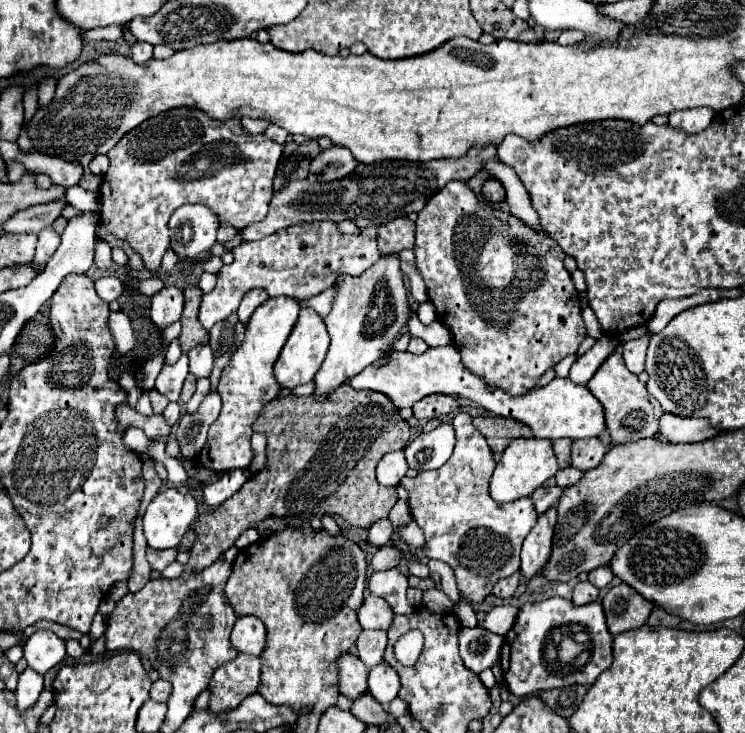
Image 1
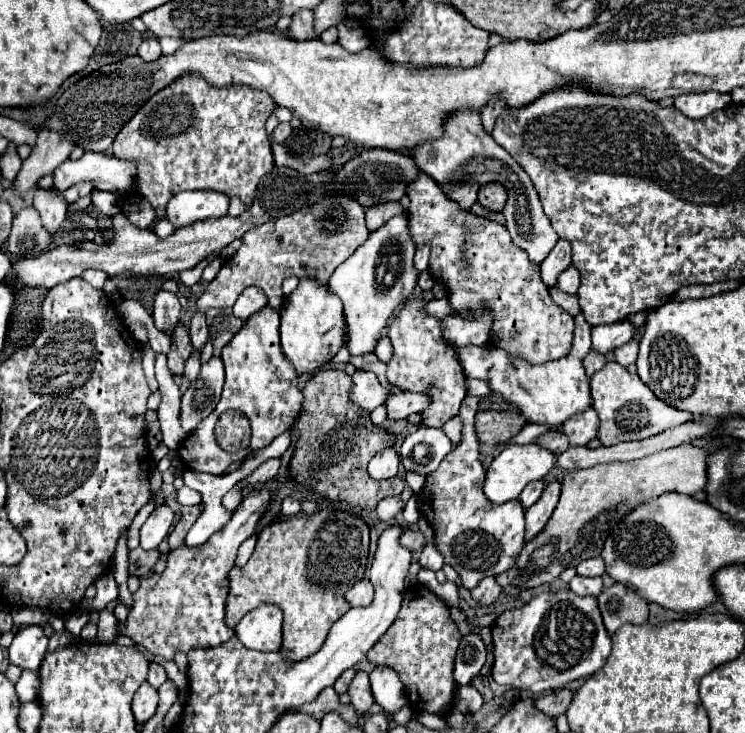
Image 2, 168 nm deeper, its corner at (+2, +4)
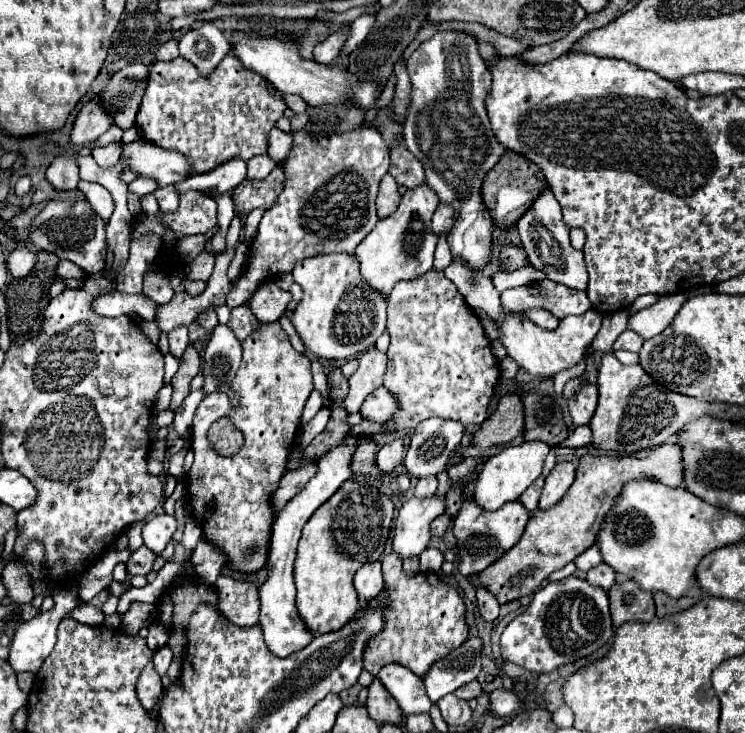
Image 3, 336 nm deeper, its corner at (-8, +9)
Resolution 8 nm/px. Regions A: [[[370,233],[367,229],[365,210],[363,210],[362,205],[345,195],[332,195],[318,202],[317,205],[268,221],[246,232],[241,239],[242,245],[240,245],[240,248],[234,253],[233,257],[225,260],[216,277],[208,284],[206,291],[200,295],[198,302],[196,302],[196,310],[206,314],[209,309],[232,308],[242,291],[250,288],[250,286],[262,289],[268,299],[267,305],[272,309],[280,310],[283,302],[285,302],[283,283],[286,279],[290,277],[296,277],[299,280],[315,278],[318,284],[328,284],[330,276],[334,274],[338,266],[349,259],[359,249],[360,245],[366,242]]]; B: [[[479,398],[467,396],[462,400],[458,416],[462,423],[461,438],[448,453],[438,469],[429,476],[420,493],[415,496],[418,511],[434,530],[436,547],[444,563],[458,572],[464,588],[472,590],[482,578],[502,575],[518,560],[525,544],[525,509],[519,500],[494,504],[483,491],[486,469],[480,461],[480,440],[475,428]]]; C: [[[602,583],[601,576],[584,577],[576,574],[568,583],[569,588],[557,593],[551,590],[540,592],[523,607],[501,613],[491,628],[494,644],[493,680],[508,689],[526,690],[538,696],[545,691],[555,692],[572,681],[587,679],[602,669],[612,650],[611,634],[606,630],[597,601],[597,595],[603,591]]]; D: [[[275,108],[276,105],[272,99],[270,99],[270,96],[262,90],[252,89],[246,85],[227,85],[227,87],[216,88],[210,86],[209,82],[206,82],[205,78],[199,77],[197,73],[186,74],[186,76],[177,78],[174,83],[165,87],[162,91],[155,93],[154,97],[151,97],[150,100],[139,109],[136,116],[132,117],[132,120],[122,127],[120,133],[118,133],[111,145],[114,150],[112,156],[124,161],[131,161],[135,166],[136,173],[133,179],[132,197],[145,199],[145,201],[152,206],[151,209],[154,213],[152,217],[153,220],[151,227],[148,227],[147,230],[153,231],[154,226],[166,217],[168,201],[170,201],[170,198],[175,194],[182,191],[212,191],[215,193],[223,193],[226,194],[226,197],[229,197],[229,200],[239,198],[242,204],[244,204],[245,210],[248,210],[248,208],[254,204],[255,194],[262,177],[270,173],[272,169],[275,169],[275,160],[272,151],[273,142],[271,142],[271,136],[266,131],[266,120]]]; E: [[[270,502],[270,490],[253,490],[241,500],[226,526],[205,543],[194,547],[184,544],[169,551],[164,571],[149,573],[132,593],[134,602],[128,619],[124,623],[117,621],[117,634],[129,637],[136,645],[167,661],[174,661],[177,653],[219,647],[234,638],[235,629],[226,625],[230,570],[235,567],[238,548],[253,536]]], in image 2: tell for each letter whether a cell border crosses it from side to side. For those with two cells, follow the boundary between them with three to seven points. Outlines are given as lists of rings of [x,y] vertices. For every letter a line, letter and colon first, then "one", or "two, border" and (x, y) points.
A: one
B: one
C: two, border (569, 587), (578, 595), (593, 595), (596, 598)
D: one
E: one

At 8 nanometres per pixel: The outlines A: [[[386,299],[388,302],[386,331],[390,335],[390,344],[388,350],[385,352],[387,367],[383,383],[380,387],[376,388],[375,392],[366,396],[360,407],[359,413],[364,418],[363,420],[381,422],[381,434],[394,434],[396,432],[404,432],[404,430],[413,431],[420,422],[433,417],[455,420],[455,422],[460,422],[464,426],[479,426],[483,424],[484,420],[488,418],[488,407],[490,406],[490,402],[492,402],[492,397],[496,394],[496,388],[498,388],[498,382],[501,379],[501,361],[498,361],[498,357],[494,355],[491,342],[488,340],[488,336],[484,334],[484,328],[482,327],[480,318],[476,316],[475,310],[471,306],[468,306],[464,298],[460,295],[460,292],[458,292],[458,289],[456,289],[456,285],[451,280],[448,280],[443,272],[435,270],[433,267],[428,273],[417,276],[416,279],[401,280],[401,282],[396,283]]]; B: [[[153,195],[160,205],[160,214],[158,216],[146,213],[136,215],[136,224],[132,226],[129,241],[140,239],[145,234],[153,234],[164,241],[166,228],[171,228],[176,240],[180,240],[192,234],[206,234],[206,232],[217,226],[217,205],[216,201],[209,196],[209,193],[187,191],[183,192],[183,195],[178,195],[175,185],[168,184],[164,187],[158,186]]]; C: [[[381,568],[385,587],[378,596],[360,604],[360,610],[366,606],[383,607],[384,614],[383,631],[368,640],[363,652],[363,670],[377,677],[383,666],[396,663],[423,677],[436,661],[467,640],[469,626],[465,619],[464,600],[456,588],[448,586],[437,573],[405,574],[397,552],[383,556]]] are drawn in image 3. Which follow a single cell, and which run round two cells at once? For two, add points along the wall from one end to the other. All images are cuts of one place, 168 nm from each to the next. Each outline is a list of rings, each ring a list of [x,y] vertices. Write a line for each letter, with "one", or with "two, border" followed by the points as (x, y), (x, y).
A: two, border (381, 384), (395, 400), (397, 406), (392, 415), (382, 423)
B: two, border (179, 195), (178, 204), (173, 211), (161, 212)
C: one

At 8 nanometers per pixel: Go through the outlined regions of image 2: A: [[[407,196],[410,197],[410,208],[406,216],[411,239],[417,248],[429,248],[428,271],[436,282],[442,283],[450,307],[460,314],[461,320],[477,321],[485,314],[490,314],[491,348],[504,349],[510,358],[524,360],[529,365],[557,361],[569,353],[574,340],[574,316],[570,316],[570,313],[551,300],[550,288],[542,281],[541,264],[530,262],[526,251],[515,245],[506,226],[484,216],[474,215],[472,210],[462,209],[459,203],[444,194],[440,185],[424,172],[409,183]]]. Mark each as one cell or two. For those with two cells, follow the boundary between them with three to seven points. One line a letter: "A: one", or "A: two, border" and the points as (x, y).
A: one

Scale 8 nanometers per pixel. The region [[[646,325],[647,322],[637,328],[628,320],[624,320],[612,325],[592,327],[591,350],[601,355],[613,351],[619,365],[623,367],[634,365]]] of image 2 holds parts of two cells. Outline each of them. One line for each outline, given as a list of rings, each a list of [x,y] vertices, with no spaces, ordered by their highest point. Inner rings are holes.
[[[628,320],[613,323],[612,325],[598,325],[591,329],[591,350],[594,353],[606,355],[628,343],[636,332],[634,325]]]
[[[647,322],[636,328],[634,337],[628,341],[628,343],[621,345],[621,347],[618,347],[618,349],[613,351],[616,356],[616,361],[619,365],[628,367],[629,365],[635,364],[639,352],[639,344],[645,332],[646,325]]]

